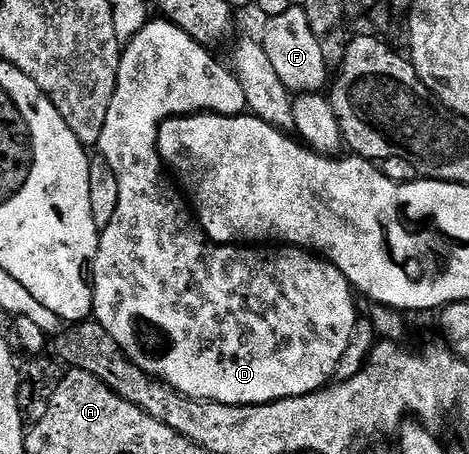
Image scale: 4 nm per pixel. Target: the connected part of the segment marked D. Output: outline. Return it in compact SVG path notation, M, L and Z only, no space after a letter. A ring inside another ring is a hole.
M156 17L147 22L145 27L121 50L118 81L114 89L114 97L110 97L110 110L106 112L106 125L102 128L102 137L98 144L98 155L109 163L110 169L117 175L118 207L110 223L100 231L98 253L95 261L92 262L90 278L94 319L121 347L125 357L134 365L138 365L138 369L142 369L153 379L161 379L162 382L169 383L176 391L189 395L191 399L205 399L231 407L273 403L279 399L297 399L319 391L333 382L339 362L343 359L346 347L350 345L350 335L358 318L357 296L347 277L334 264L313 252L287 245L225 245L212 242L201 229L189 200L182 194L181 188L166 174L166 168L160 159L160 151L156 147L160 124L179 115L201 113L243 115L248 111L246 93L242 93L242 85L236 79L236 72L225 64L224 68L208 51L211 50L205 44L190 37L178 25L169 23L163 17Z

